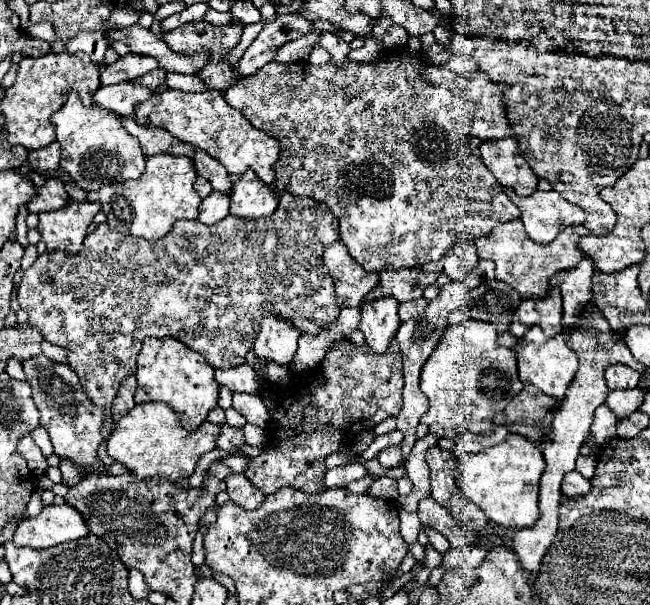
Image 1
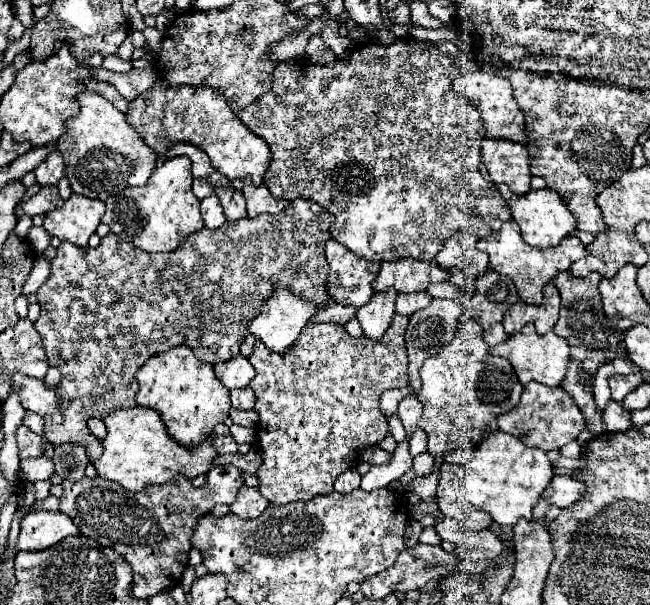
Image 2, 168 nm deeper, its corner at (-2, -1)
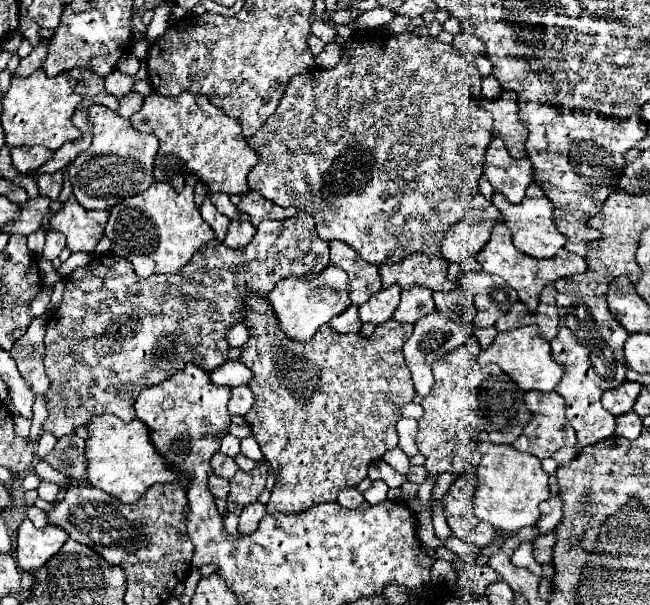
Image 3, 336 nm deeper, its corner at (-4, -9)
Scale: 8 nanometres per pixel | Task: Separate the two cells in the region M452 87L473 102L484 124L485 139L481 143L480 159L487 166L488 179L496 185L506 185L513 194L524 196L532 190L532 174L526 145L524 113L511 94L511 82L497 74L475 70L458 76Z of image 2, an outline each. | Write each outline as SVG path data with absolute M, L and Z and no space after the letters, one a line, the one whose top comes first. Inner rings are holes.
M475 70L475 72L467 72L463 76L458 76L452 87L454 91L469 98L473 106L477 108L484 124L485 138L526 144L524 113L511 94L511 82L507 78L501 78L491 72Z
M483 139L480 159L487 166L488 179L506 185L511 193L524 196L531 191L532 174L527 145L519 142Z

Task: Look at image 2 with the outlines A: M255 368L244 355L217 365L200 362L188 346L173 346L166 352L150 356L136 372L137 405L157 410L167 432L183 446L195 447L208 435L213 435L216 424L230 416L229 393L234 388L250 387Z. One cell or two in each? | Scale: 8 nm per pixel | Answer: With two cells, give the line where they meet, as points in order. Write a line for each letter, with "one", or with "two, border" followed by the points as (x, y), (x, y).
A: two, border (214, 365), (215, 376), (230, 390)

